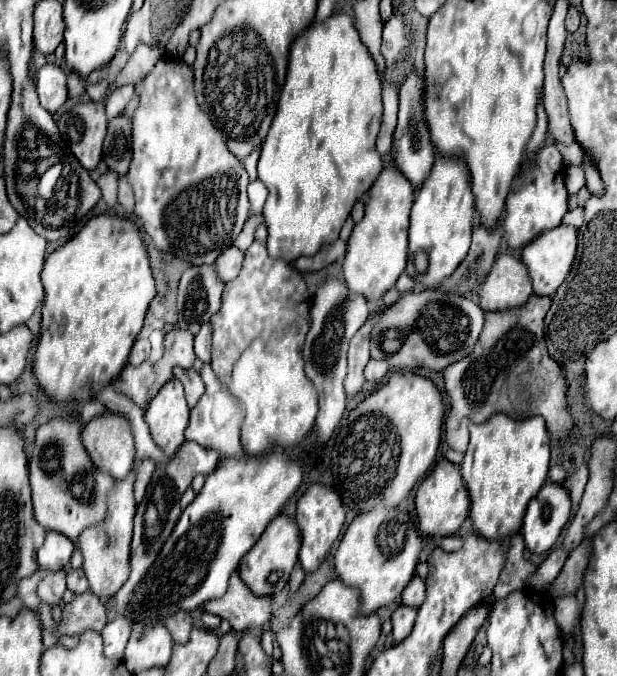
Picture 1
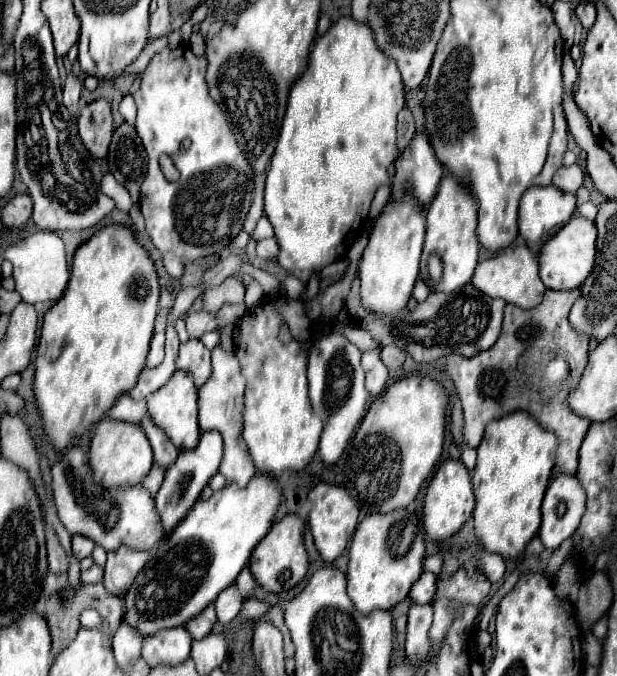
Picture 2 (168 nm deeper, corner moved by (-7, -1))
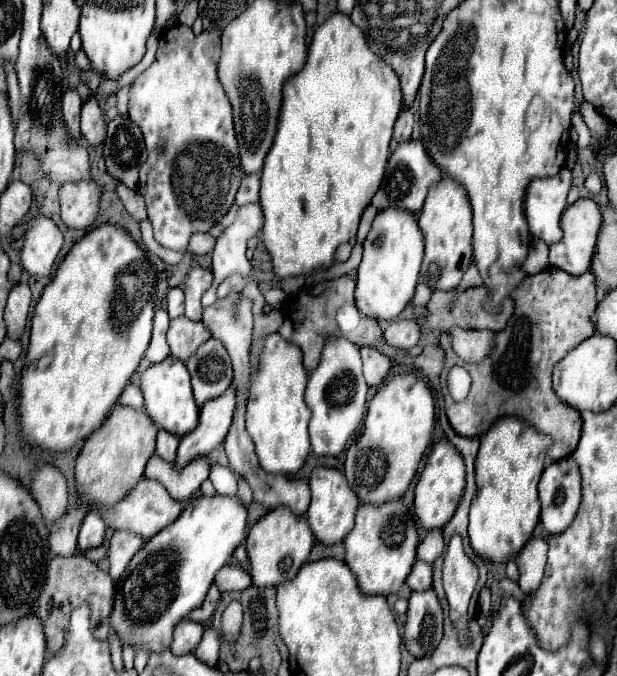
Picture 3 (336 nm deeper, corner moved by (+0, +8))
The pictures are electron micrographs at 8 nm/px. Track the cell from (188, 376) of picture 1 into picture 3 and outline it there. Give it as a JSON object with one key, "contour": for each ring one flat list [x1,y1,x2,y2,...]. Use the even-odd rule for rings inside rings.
{"contour":[[180,316,170,322,170,330,168,330,170,356,182,362,188,362,194,350,200,344,204,344,208,338,210,338,210,332,208,328,204,328,202,322,192,322,186,316]]}

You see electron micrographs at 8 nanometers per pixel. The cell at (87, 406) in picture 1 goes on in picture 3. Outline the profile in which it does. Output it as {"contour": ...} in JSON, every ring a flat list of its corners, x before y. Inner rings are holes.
{"contour":[[128,384,124,388,124,392,120,394,120,398,118,398,118,404,130,406,130,408,142,408,144,406,144,398,142,398,140,388,136,384]]}

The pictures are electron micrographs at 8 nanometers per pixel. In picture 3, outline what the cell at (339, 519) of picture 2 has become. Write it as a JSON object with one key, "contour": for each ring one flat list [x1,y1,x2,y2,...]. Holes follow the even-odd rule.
{"contour":[[324,466,314,468,310,474,310,492,312,492,312,502,306,512,306,518,308,518,308,524,310,524,316,540,320,540,326,546,344,540,344,536,354,526,354,514,360,504,356,494,348,488,344,474,334,468,324,468]]}

